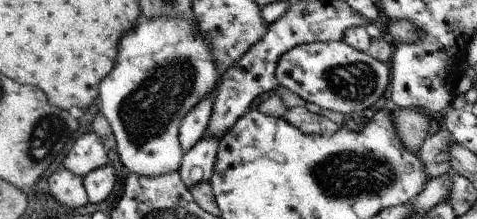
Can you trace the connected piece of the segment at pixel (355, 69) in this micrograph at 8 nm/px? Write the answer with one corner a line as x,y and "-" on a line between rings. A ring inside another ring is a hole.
343,40
297,46
282,56
276,75
281,87
292,90
307,103
344,115
364,112
374,106
388,93
391,79
388,63
357,51

